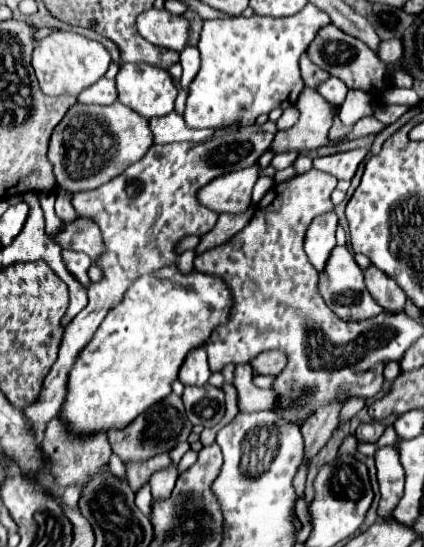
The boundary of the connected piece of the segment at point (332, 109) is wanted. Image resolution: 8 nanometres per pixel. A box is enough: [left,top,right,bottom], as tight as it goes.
[269,87,339,155]

